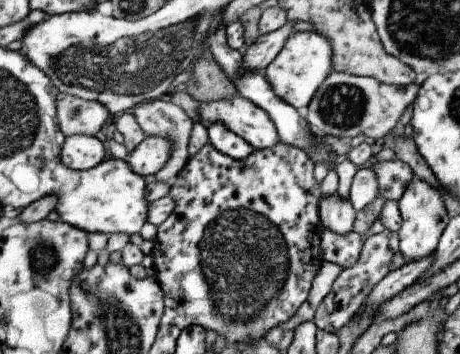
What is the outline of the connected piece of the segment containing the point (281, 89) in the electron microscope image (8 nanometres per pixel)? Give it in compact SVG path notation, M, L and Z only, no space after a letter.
M316 31L292 33L283 44L282 50L265 68L264 74L278 98L284 99L295 109L308 106L318 87L332 72L333 50L329 40Z

